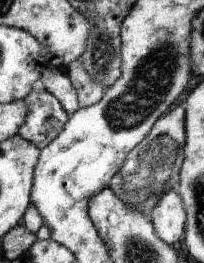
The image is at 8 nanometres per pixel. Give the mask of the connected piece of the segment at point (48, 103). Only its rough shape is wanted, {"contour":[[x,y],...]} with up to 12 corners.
{"contour":[[48,91],[25,97],[29,113],[19,134],[44,149],[69,113]]}

